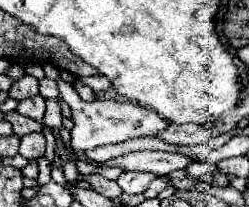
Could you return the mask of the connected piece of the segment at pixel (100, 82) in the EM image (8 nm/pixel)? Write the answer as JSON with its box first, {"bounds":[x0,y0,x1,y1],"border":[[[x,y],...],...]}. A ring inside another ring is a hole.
{"bounds":[82,74,112,92],"border":[[[96,74],[96,76],[86,76],[86,78],[82,78],[82,82],[84,84],[88,84],[94,92],[100,92],[100,90],[108,90],[112,84],[108,82],[108,78],[106,76],[102,76],[102,74]]]}

